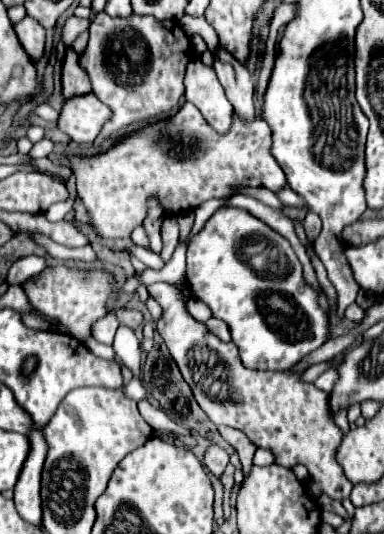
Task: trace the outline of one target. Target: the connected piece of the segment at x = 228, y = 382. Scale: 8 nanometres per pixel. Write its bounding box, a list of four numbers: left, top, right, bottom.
[148,283,352,501]

